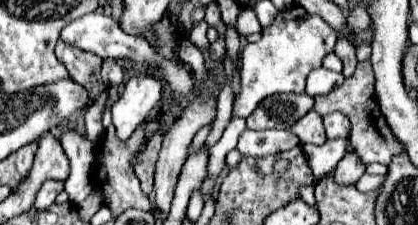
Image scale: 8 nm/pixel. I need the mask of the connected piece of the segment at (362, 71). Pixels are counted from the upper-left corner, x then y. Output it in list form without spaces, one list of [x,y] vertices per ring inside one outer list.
[[[370,61],[358,63],[354,75],[350,79],[346,79],[340,87],[332,89],[328,95],[320,95],[316,97],[316,105],[314,109],[318,111],[318,115],[330,113],[330,111],[342,111],[344,115],[348,115],[350,123],[352,123],[352,137],[350,137],[350,147],[360,155],[360,159],[368,165],[368,163],[390,163],[392,155],[400,151],[400,141],[394,137],[392,129],[388,127],[382,111],[378,109],[376,97],[374,97],[374,73],[372,73],[372,65]]]

